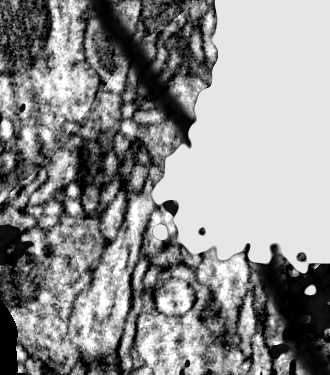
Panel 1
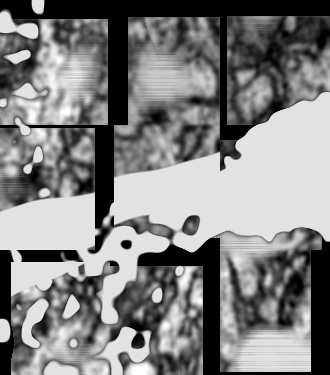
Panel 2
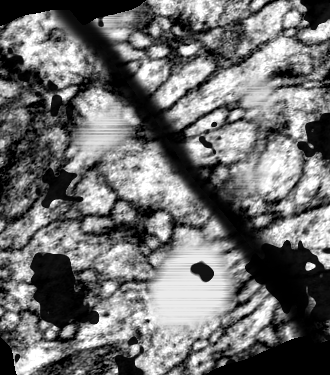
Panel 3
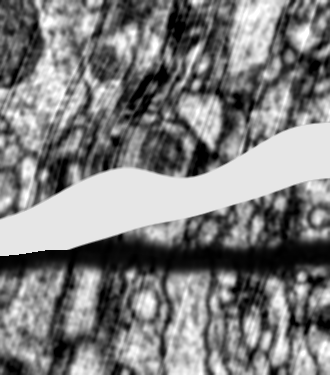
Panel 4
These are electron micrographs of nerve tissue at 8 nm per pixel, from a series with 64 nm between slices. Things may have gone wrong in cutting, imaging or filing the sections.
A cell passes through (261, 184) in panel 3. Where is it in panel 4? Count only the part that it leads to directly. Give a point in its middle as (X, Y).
(147, 305)

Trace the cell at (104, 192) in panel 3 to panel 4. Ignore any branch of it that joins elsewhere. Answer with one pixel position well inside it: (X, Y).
(206, 116)

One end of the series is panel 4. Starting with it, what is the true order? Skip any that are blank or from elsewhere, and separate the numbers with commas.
4, 1, 2, 3

